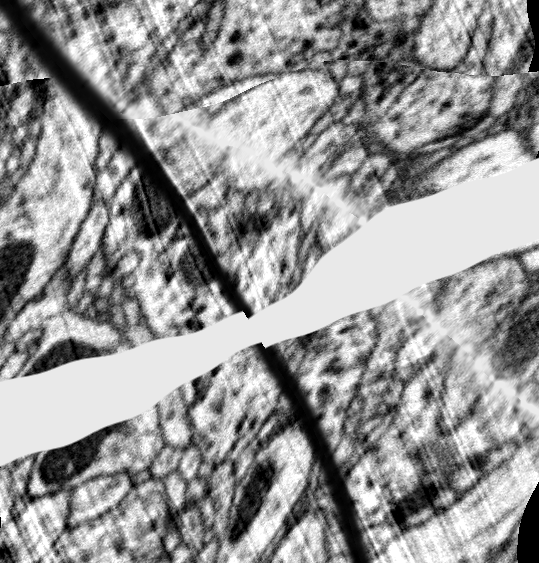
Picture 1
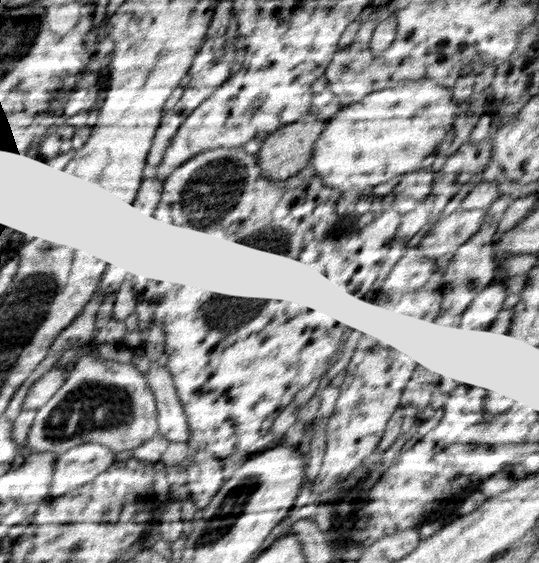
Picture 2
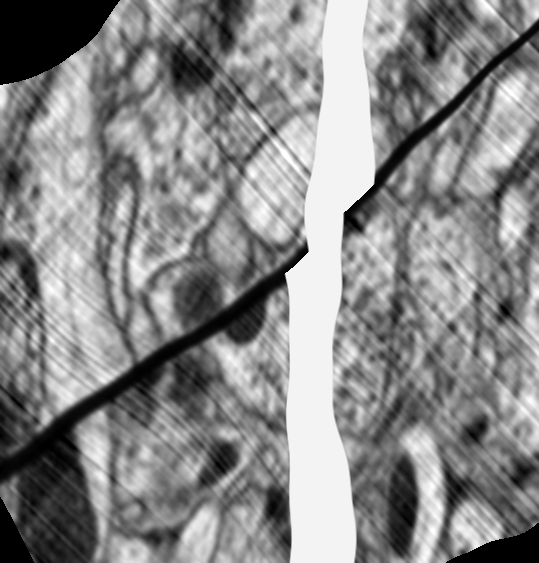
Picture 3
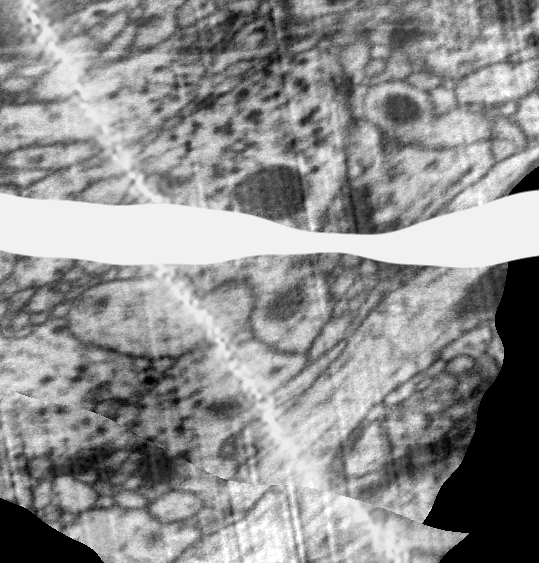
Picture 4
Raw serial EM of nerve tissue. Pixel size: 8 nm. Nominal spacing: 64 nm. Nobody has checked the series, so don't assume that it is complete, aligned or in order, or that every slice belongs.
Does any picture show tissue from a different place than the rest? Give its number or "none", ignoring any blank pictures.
none

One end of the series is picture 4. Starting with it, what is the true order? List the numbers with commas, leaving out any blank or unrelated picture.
4, 3, 2, 1

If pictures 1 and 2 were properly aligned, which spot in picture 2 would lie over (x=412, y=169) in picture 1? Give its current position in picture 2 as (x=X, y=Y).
(x=531, y=211)

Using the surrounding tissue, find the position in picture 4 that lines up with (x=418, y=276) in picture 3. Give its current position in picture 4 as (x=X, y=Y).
(x=171, y=104)

